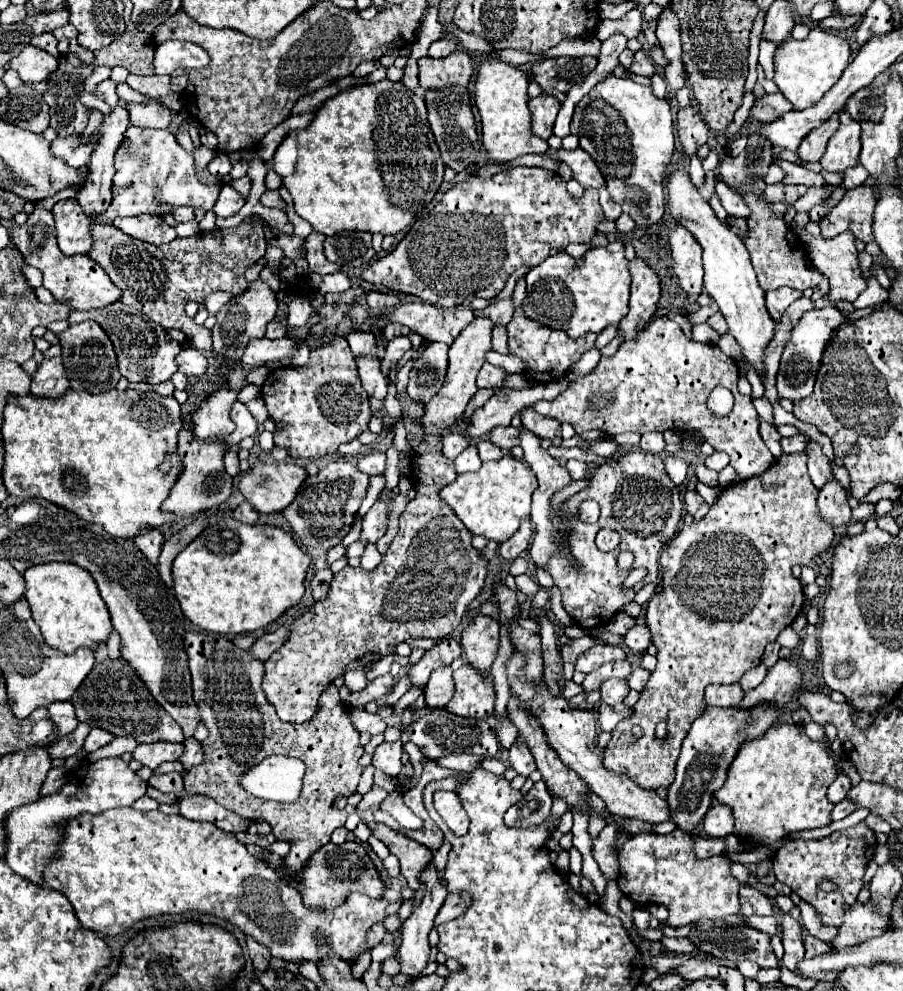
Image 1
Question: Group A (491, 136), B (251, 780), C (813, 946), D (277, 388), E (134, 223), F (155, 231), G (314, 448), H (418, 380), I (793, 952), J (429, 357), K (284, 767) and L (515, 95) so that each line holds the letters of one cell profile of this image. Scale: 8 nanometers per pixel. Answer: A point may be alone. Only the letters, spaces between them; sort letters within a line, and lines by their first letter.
A L
B K
C
D G
E F
H J
I

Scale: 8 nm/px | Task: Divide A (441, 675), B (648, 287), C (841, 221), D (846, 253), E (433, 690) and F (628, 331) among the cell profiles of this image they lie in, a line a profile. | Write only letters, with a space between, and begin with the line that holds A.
A E
B F
C
D

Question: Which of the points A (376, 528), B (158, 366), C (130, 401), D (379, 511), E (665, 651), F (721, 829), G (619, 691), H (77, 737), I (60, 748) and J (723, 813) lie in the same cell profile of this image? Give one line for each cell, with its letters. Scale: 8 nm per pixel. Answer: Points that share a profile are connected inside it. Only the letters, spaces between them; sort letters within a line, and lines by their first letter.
A D
B
C
E
F J
G
H I

